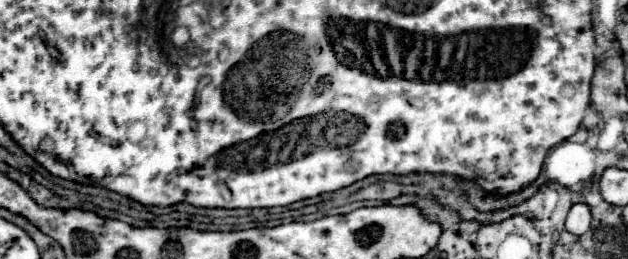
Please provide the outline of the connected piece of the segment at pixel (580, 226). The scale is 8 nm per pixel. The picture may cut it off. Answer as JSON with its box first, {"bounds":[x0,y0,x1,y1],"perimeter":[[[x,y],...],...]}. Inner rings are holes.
{"bounds":[566,204,590,236],"perimeter":[[[574,204],[566,218],[566,230],[576,236],[582,236],[590,228],[590,220],[590,208],[586,204]]]}

